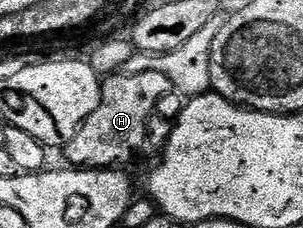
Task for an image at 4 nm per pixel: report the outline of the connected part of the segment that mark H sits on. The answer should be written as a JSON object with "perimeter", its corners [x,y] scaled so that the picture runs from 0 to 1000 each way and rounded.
{"perimeter":[[[492,307],[455,325],[389,316],[333,364],[327,474],[287,509],[287,526],[248,579],[248,596],[208,645],[241,737],[386,737],[399,711],[426,711],[452,654],[482,636],[485,544],[518,496],[525,439],[561,408],[564,364],[538,316]]]}

